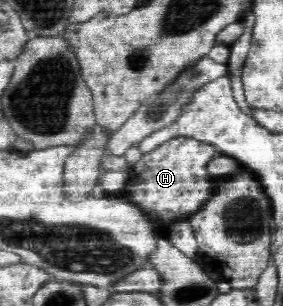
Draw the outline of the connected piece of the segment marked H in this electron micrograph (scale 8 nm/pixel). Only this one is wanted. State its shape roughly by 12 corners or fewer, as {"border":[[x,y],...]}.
{"border":[[173,138],[132,166],[126,195],[165,230],[207,201],[210,143]]}

